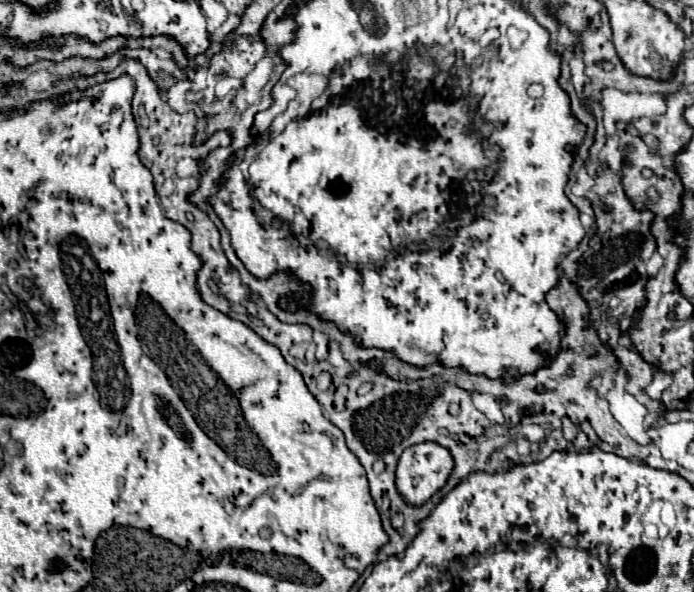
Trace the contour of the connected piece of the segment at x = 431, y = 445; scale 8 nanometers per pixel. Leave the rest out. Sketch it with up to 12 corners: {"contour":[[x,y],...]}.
{"contour":[[436,442],[402,452],[398,494],[422,506],[446,486],[454,458]]}

